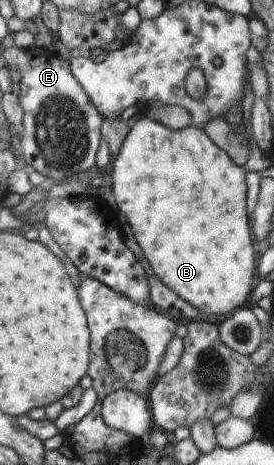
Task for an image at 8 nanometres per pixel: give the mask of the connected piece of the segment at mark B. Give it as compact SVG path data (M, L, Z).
M148 115L130 128L111 162L110 188L154 275L205 316L223 316L235 308L241 309L252 291L251 283L255 276L244 168L233 163L232 158L205 134L204 129L191 124L181 130L171 130Z

